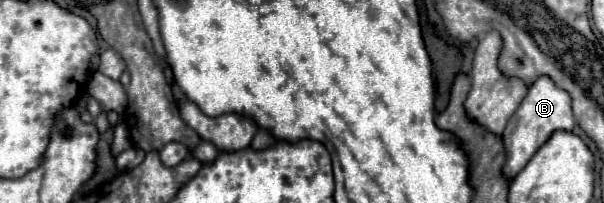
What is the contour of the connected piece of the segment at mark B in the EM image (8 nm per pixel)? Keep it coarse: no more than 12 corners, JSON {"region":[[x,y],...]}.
{"region":[[540,75],[502,133],[516,177],[556,129],[572,131],[572,97]]}

